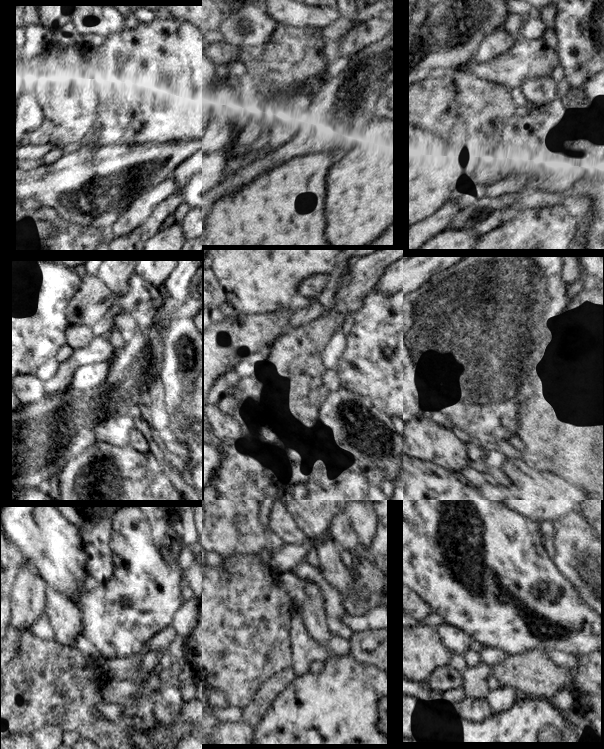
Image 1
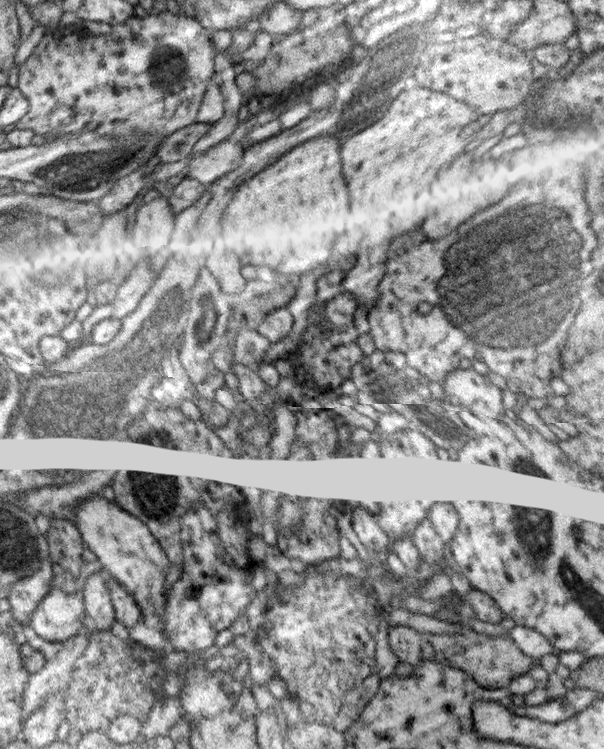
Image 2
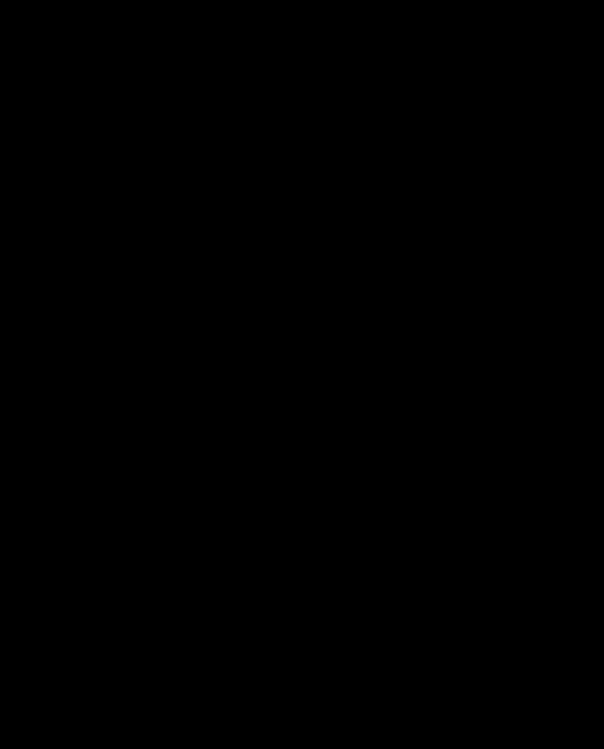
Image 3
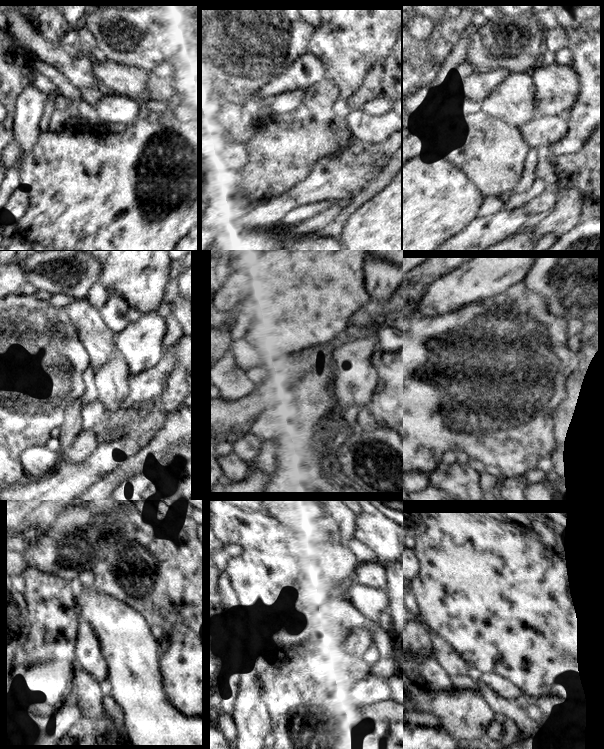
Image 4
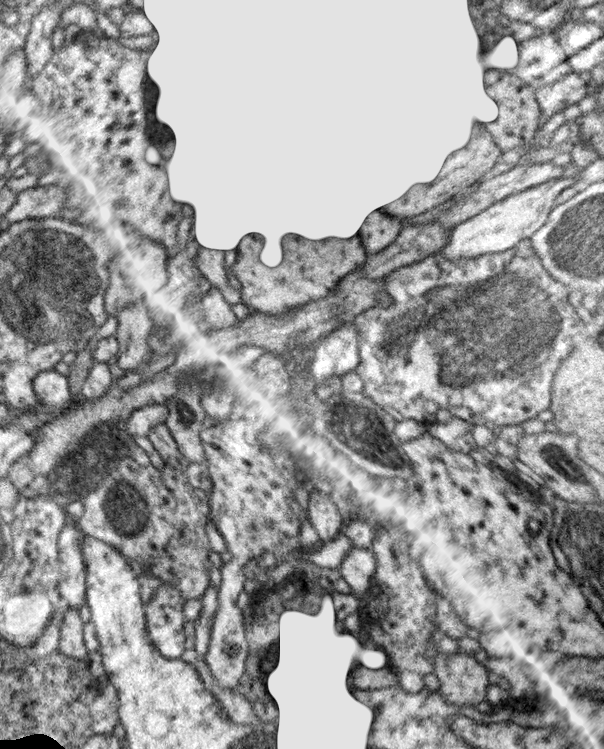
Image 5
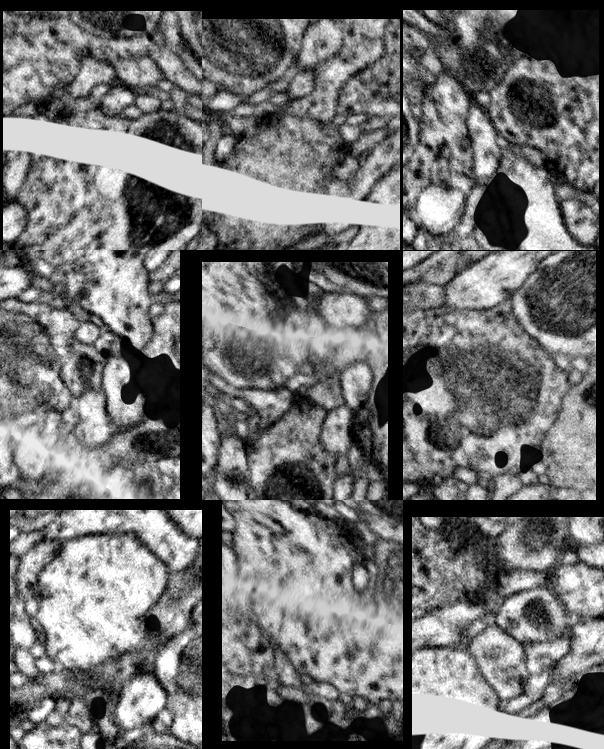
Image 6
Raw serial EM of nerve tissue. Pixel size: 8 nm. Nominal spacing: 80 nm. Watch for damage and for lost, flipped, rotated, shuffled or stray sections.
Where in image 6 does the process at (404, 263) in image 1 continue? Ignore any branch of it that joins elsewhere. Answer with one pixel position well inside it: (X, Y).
(489, 281)

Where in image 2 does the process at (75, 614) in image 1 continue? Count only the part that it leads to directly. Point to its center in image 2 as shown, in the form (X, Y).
(125, 610)

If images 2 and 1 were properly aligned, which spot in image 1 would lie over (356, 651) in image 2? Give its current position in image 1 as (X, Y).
(268, 644)

